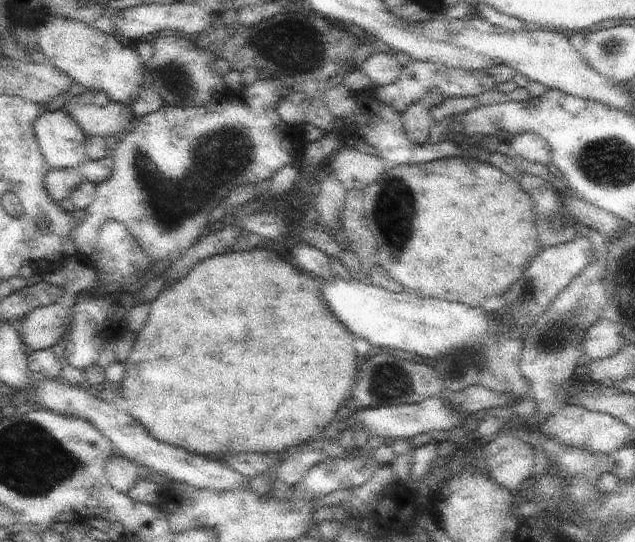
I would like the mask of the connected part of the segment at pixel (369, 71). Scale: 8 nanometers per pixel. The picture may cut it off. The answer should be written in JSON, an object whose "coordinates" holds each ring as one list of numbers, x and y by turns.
{"coordinates":[[391,53,371,54,358,68,377,88,395,83,403,71,396,55]]}

